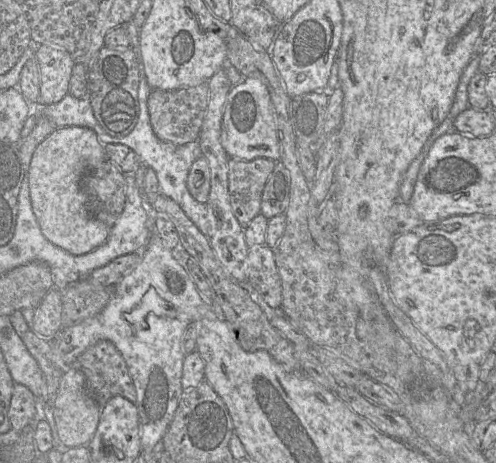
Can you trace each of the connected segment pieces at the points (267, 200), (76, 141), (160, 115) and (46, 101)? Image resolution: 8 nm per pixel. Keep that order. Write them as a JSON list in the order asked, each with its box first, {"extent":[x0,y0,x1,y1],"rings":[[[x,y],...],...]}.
[{"extent":[261,162,291,219],"rings":[[[276,162],[263,189],[261,199],[261,214],[267,219],[285,213],[291,190],[291,176],[281,162]]]},{"extent":[28,127,110,254],"rings":[[[85,127],[56,128],[33,153],[28,169],[33,213],[45,238],[70,254],[87,254],[103,245],[109,238],[110,227],[89,214],[86,195],[81,184],[83,177],[100,166],[106,159],[105,145],[100,142],[93,130]]]},{"extent":[148,82,208,145],"rings":[[[208,82],[178,90],[152,90],[148,96],[148,110],[155,135],[160,140],[175,145],[185,145],[198,141],[208,101]]]},{"extent":[35,44,75,105],"rings":[[[41,44],[35,54],[40,74],[40,105],[51,105],[69,94],[75,60],[64,48]]]}]

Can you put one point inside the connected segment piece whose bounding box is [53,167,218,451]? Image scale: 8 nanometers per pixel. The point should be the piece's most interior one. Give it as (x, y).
(150, 309)

